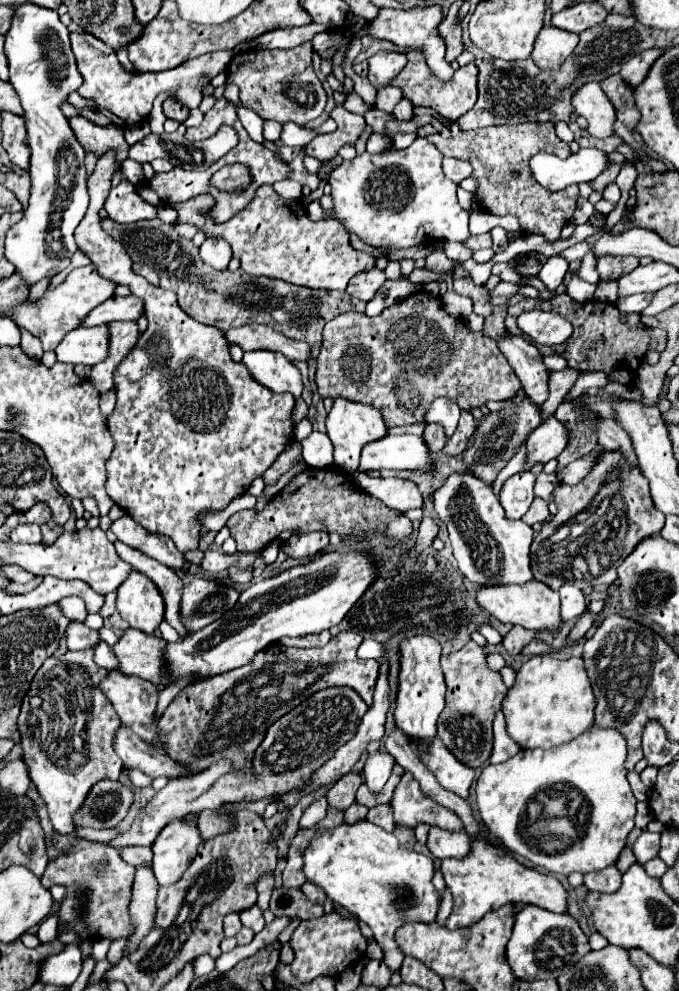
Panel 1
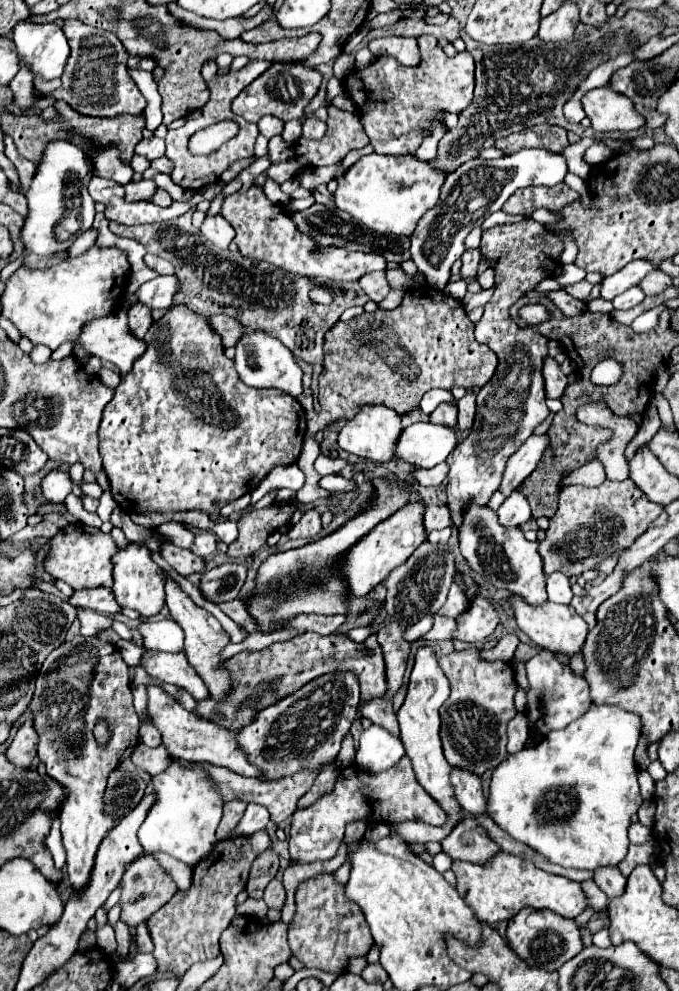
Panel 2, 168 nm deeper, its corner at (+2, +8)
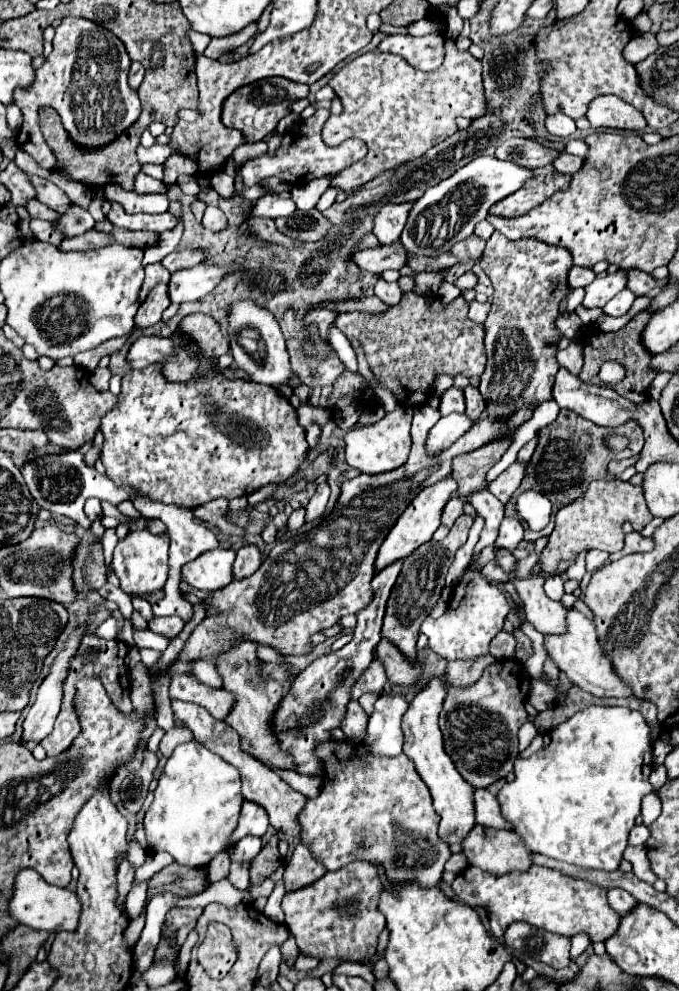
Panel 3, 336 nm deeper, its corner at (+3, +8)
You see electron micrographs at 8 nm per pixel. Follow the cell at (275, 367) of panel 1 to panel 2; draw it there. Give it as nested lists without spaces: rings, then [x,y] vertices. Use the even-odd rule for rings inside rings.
[[[246,330],[236,344],[236,370],[244,384],[254,388],[278,388],[294,398],[302,394],[302,370],[296,364],[292,352],[274,336],[264,330]]]

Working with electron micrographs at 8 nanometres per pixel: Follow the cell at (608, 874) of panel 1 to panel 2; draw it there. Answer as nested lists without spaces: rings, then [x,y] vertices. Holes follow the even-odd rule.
[[[610,866],[604,870],[594,870],[594,882],[610,900],[618,898],[626,888],[626,878],[620,874],[620,870],[616,866]]]

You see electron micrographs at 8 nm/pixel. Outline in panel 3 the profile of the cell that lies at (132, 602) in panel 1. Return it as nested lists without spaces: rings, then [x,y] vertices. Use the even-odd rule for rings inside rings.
[[[133,530],[129,532],[113,552],[113,572],[119,578],[121,590],[129,596],[151,596],[155,592],[161,592],[167,582],[167,558],[169,558],[169,536],[155,536],[149,530]]]

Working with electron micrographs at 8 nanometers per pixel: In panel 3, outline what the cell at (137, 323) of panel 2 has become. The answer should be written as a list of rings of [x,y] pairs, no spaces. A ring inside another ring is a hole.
[[[157,284],[145,302],[139,306],[137,316],[135,316],[135,326],[137,328],[147,328],[155,326],[161,320],[163,310],[169,306],[169,296],[167,296],[167,284]]]

